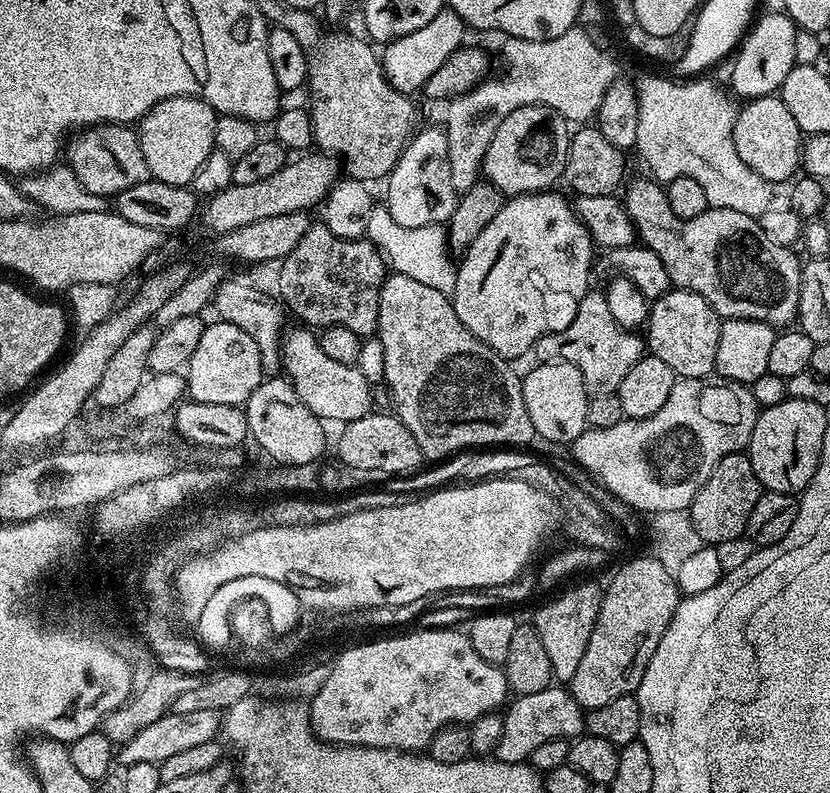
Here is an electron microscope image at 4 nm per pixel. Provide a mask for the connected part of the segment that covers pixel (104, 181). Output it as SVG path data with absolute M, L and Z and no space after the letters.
M97 124L77 131L67 141L66 156L67 152L67 167L90 194L114 198L122 190L150 179L146 158L142 158L139 135L123 124Z

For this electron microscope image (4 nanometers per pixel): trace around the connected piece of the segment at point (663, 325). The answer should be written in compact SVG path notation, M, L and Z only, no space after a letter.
M673 287L672 291L662 294L662 298L651 301L648 310L648 322L646 325L646 348L649 353L658 358L662 358L662 362L666 362L666 366L670 366L670 370L676 373L677 377L685 380L702 380L711 377L716 372L716 355L718 354L718 334L720 333L720 326L722 317L717 314L710 306L710 302L706 302L706 298L702 298L697 292L691 292L685 288Z

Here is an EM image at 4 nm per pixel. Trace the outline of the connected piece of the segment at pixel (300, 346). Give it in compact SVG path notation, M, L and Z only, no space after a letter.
M296 326L290 332L282 340L282 368L287 379L291 380L298 398L302 398L302 402L314 415L325 422L347 422L367 416L373 411L373 385L368 384L357 367L334 362L334 358L326 358L315 331Z

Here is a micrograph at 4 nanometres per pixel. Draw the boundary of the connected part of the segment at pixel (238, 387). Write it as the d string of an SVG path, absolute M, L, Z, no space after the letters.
M221 319L215 323L205 327L198 350L194 350L188 363L186 396L194 402L214 402L214 406L242 406L266 376L260 351L246 330L238 330L238 326Z

